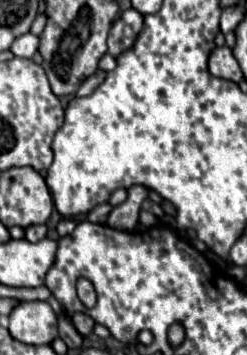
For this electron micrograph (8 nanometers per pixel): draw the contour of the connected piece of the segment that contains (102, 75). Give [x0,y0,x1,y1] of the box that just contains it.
[75,69,107,96]

